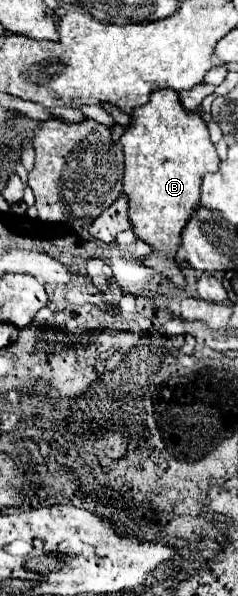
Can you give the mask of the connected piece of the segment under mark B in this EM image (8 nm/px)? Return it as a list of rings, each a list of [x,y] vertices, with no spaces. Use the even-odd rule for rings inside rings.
[[[155,90],[151,92],[151,100],[147,104],[129,112],[131,124],[121,136],[125,154],[123,190],[129,196],[133,232],[139,240],[153,246],[145,264],[169,276],[175,286],[183,286],[183,276],[175,264],[183,224],[187,224],[187,218],[191,218],[191,212],[199,204],[203,174],[217,172],[219,168],[215,144],[209,140],[207,122],[201,116],[199,108],[191,112],[185,110],[175,90]],[[155,240],[163,240],[163,252]]]

